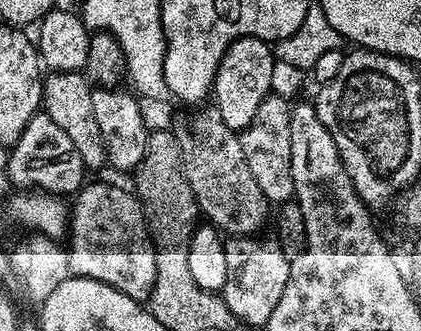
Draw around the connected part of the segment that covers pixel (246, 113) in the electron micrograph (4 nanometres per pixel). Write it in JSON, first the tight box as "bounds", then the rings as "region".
{"bounds":[211,37,274,131],"region":[[[240,37],[234,43],[230,43],[218,63],[216,81],[211,87],[214,108],[222,115],[222,123],[226,123],[226,127],[243,131],[254,119],[258,103],[262,103],[262,99],[269,96],[272,65],[274,66],[274,49],[269,42],[257,37]]]}

